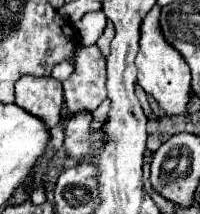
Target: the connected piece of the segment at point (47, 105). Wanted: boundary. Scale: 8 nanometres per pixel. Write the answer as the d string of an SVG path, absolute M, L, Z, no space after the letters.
M22 76L16 82L16 104L34 116L40 116L48 128L54 128L60 122L62 102L62 82L52 76Z

